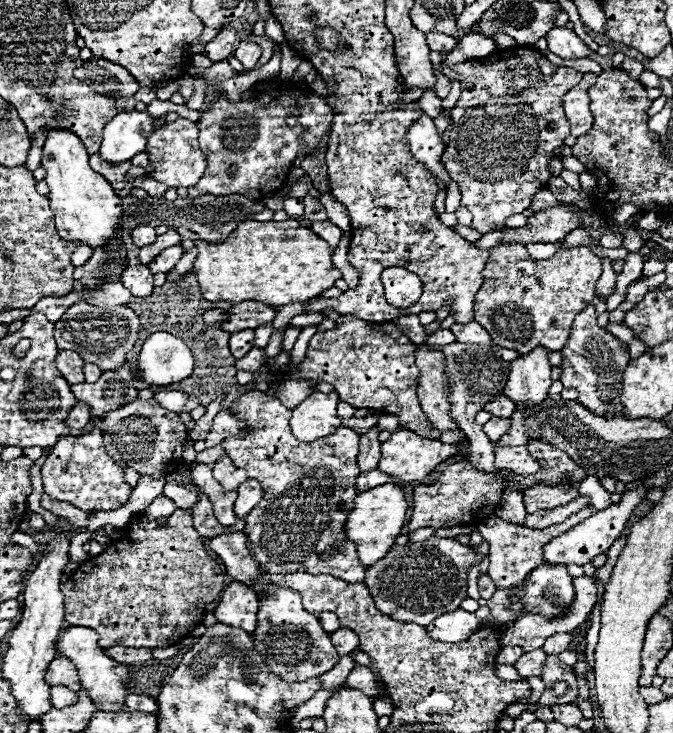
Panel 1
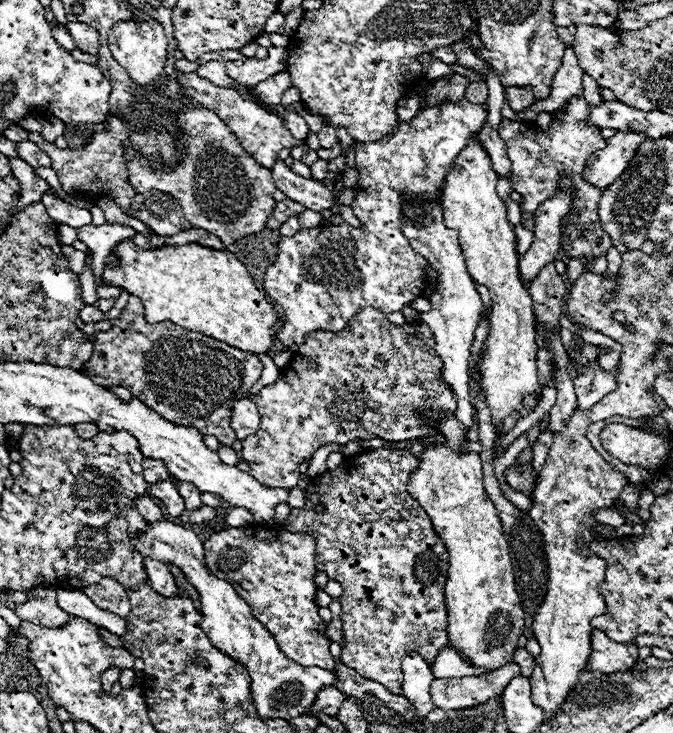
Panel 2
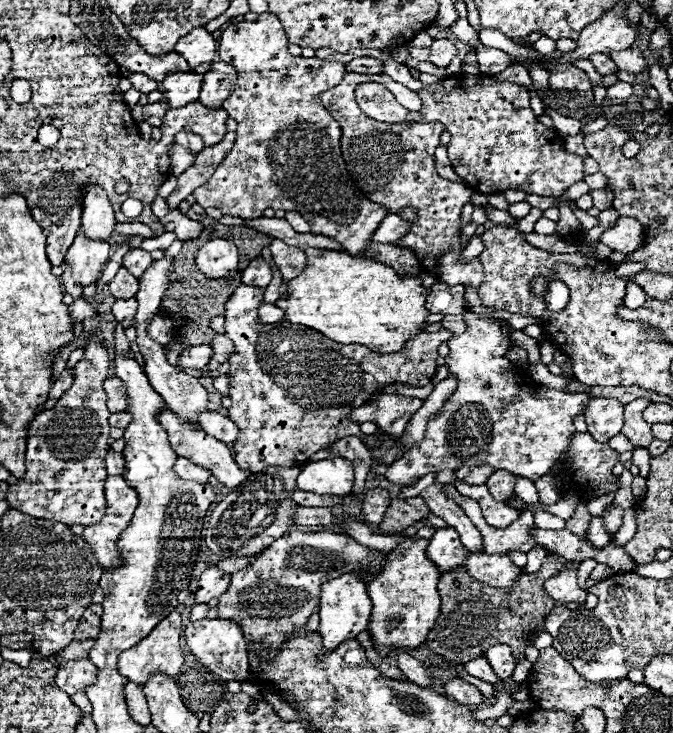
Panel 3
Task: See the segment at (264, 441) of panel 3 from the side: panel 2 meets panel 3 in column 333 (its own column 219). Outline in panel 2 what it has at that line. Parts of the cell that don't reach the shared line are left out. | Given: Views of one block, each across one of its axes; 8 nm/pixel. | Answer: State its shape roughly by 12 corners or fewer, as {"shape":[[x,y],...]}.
{"shape":[[128,302],[82,372],[236,442],[256,354]]}

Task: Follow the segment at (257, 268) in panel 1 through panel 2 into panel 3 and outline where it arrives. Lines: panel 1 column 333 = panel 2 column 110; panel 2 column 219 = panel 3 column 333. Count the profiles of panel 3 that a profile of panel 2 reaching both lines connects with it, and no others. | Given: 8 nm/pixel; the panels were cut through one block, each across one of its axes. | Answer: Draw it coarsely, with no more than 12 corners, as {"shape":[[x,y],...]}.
{"shape":[[310,248],[284,320],[396,352],[428,288],[386,264]]}

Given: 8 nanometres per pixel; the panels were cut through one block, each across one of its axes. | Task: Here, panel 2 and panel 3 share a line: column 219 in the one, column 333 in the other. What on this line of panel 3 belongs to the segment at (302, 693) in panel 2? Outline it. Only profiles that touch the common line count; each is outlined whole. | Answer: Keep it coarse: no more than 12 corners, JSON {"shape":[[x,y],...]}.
{"shape":[[356,572],[320,588],[326,650],[366,630],[372,602]]}

